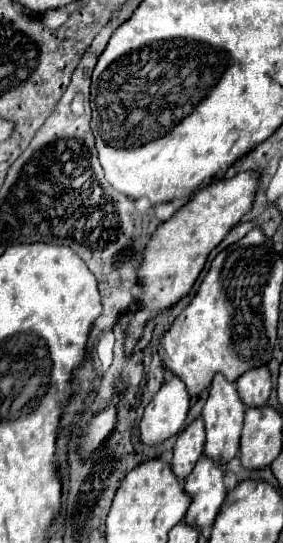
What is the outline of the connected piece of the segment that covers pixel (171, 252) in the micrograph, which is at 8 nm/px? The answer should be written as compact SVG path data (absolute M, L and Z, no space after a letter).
M239 172L233 178L217 180L205 188L201 188L197 194L191 196L191 200L181 206L167 222L163 222L151 242L147 244L143 264L139 268L139 278L145 294L141 296L141 310L139 316L135 316L127 328L127 352L135 346L143 332L143 324L159 314L161 310L177 304L183 294L187 296L191 286L195 284L197 276L201 274L209 252L231 232L231 228L251 210L255 202L259 186L259 172Z

